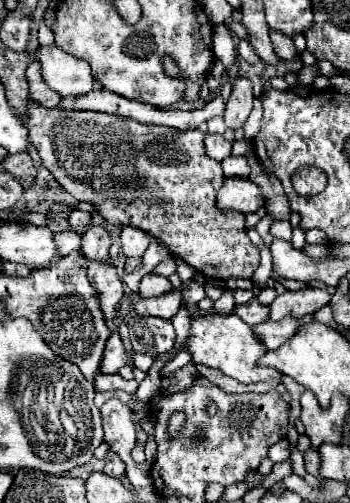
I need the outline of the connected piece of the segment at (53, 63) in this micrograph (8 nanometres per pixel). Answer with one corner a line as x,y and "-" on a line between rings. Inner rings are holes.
40,46
38,60
42,64
42,78
60,96
80,96
94,88
86,60
80,60
58,46

